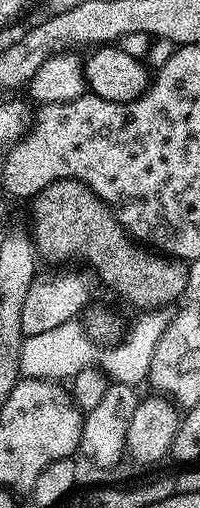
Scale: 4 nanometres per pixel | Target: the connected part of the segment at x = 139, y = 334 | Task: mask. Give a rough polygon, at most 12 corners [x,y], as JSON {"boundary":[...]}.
{"boundary":[[164,309],[120,340],[91,341],[79,320],[25,337],[21,374],[64,383],[95,367],[117,385],[148,380]]}

